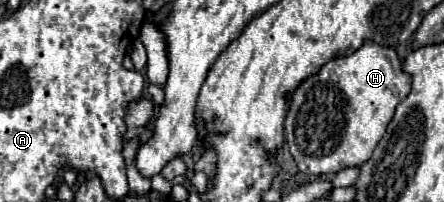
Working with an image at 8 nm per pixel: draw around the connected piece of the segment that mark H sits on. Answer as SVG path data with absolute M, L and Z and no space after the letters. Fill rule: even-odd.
M364 41L352 55L330 59L314 75L306 77L292 93L284 131L292 157L298 169L306 175L328 175L338 173L346 167L356 167L372 157L378 141L386 133L386 127L394 115L396 105L410 93L410 75L404 73L402 63L394 47L384 47L374 41Z

